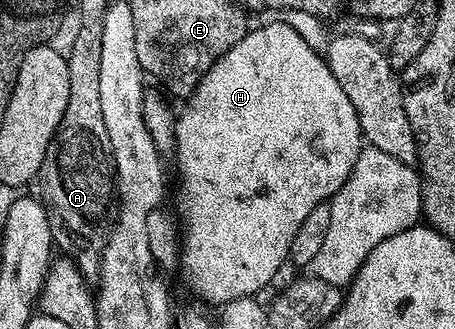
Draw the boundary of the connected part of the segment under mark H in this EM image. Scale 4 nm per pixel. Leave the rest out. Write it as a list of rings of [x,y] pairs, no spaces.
[[[283,21],[268,23],[265,27],[253,26],[247,35],[227,51],[217,63],[200,78],[200,84],[191,95],[187,96],[184,112],[176,115],[176,171],[180,174],[180,211],[182,220],[182,268],[188,287],[200,299],[208,303],[223,305],[236,298],[259,296],[259,291],[275,277],[283,263],[289,262],[290,241],[294,241],[294,233],[302,226],[302,221],[310,217],[310,213],[318,205],[328,203],[332,196],[342,189],[346,177],[350,177],[350,169],[354,169],[354,161],[358,161],[358,153],[362,149],[362,136],[358,113],[354,113],[354,105],[350,105],[350,97],[346,97],[342,85],[330,73],[327,58],[321,52],[306,45],[304,38],[290,25]]]

